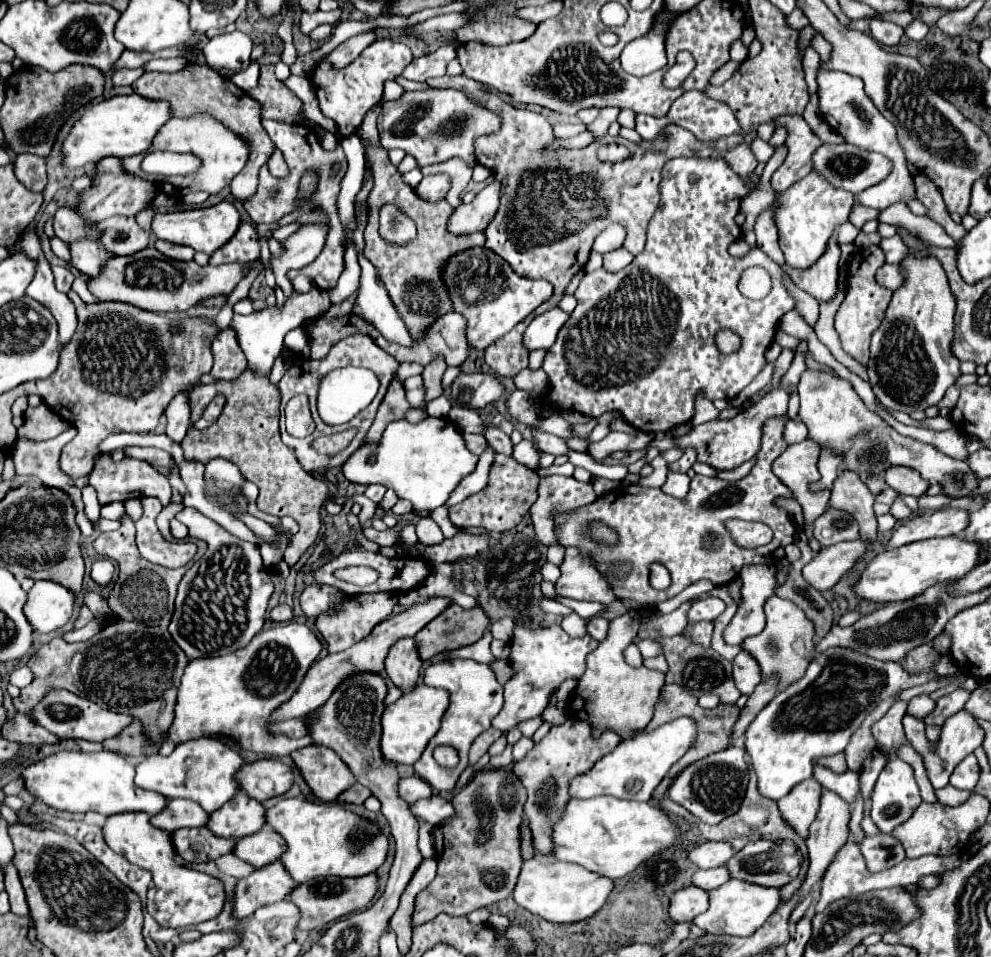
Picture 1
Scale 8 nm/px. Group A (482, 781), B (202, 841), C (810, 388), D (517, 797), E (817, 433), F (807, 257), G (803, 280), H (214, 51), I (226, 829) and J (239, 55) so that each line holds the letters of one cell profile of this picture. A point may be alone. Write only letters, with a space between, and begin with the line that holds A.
A D
B
C E
F
G
H J
I

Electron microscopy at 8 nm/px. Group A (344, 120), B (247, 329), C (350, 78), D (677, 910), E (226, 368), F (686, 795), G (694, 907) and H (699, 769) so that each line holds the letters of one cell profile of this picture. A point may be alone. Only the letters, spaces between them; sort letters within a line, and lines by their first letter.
A C
B
D G
E
F H

